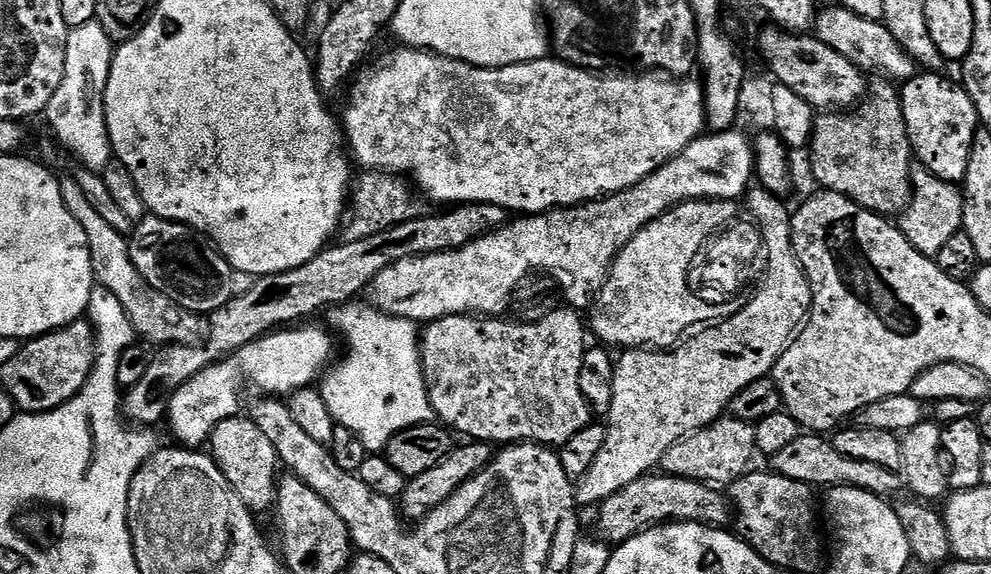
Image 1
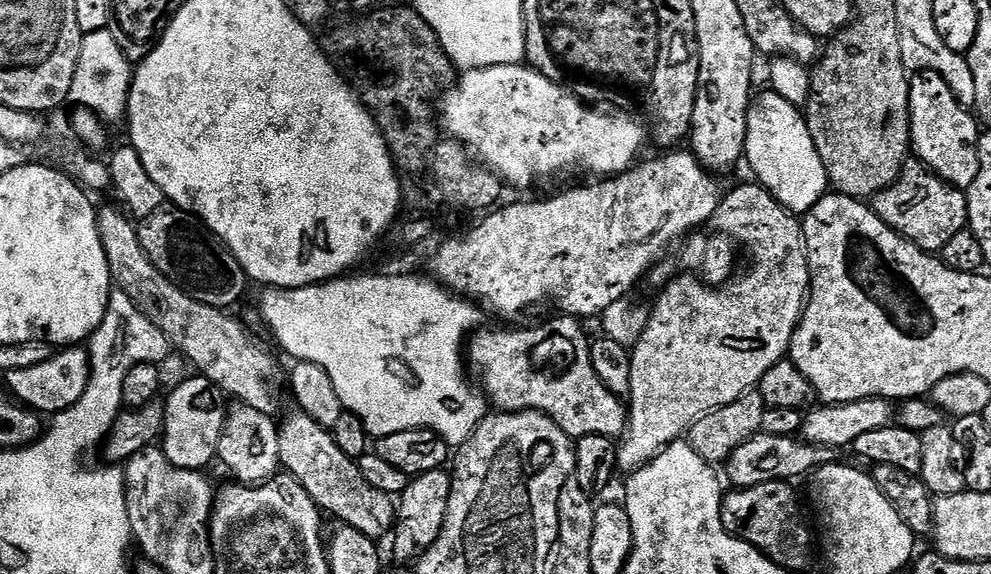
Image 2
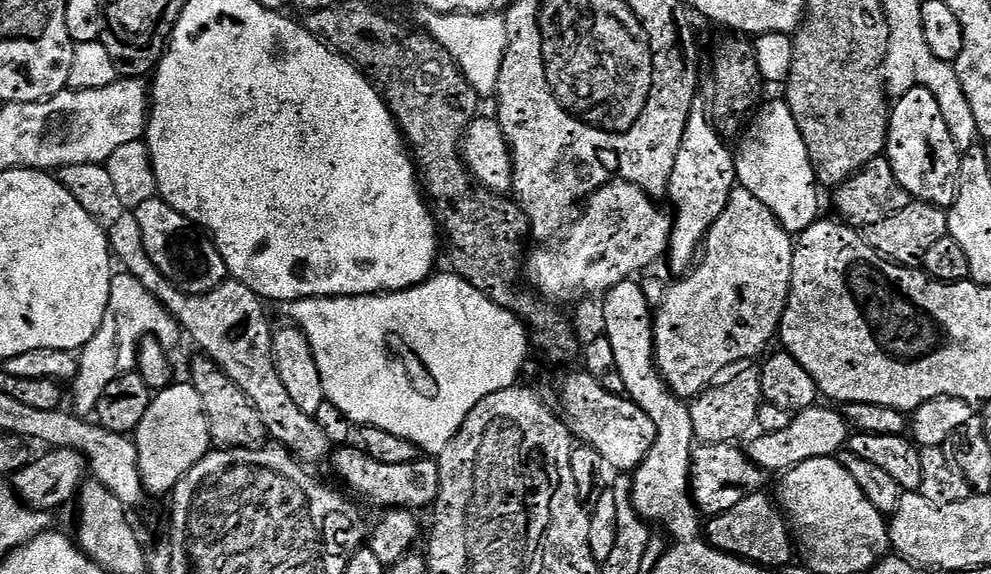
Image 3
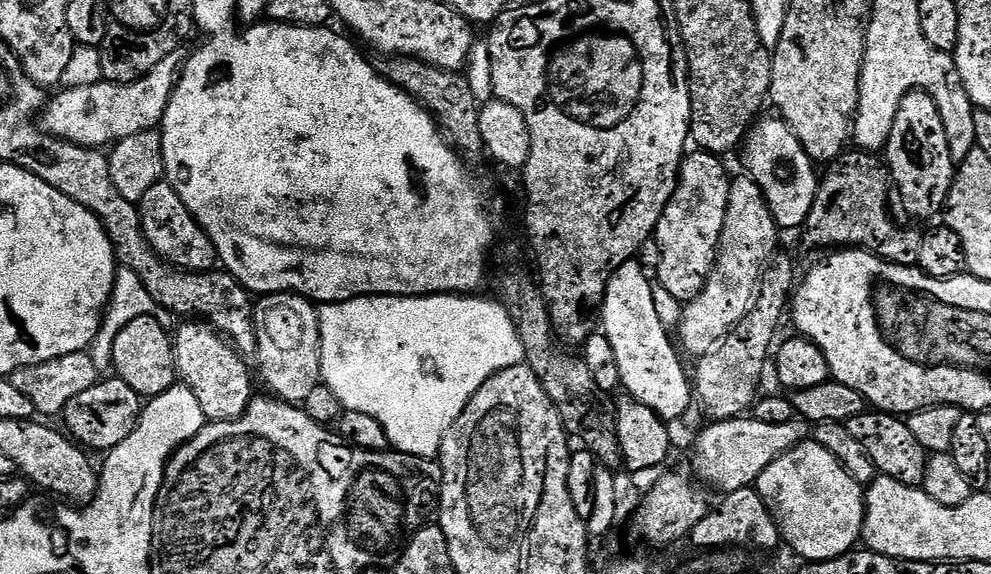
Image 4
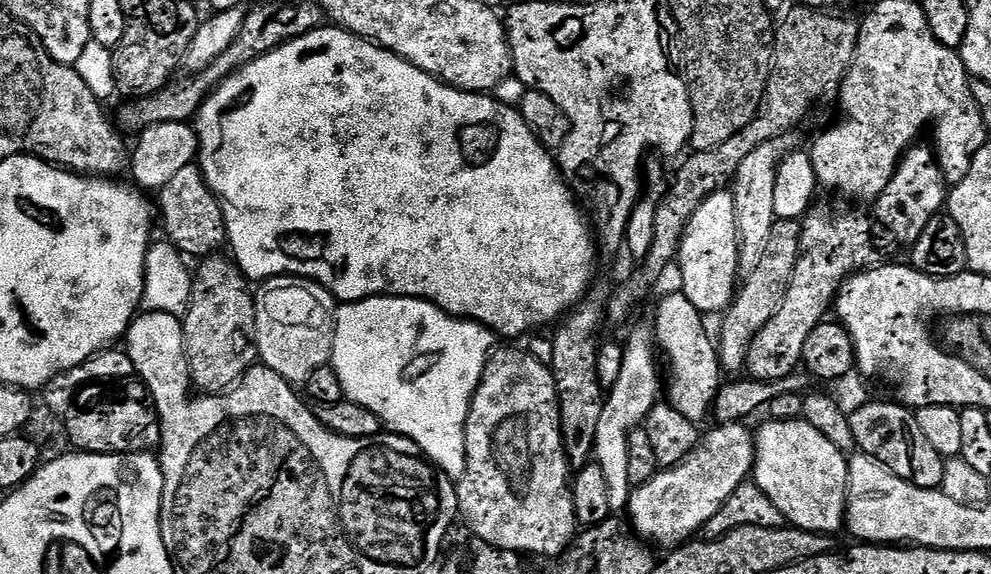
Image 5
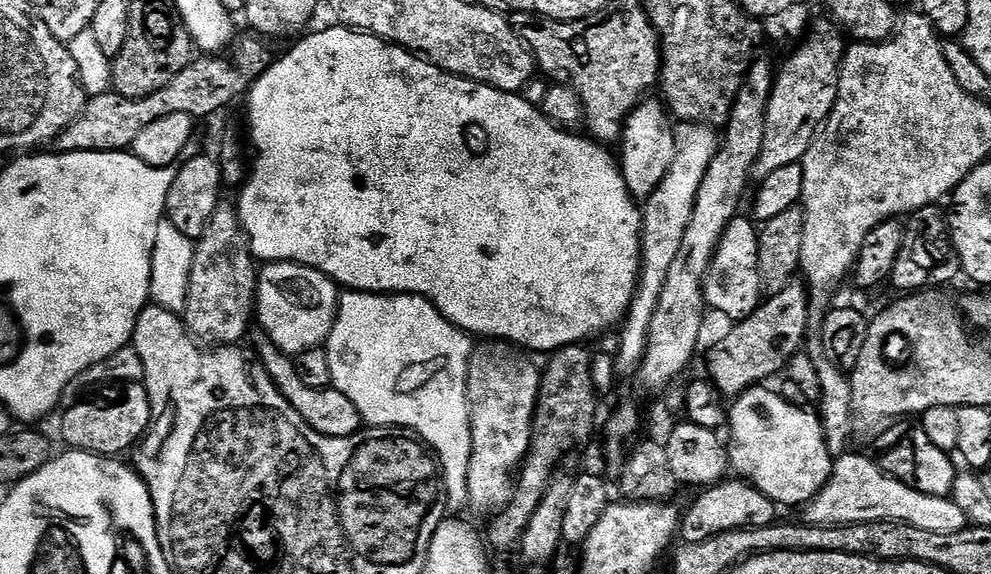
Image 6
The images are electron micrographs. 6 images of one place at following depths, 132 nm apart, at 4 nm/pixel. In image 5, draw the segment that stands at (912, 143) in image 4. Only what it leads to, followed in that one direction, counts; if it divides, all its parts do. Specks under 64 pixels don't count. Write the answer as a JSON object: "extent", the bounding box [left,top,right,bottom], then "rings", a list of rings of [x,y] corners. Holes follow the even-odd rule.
{"extent":[874,145,947,240],"rings":[[[913,145],[904,153],[900,163],[897,164],[896,175],[874,202],[875,221],[902,240],[909,234],[909,238],[914,240],[919,237],[927,222],[930,222],[930,218],[939,215],[947,201],[946,181],[935,153],[922,145]]]}

